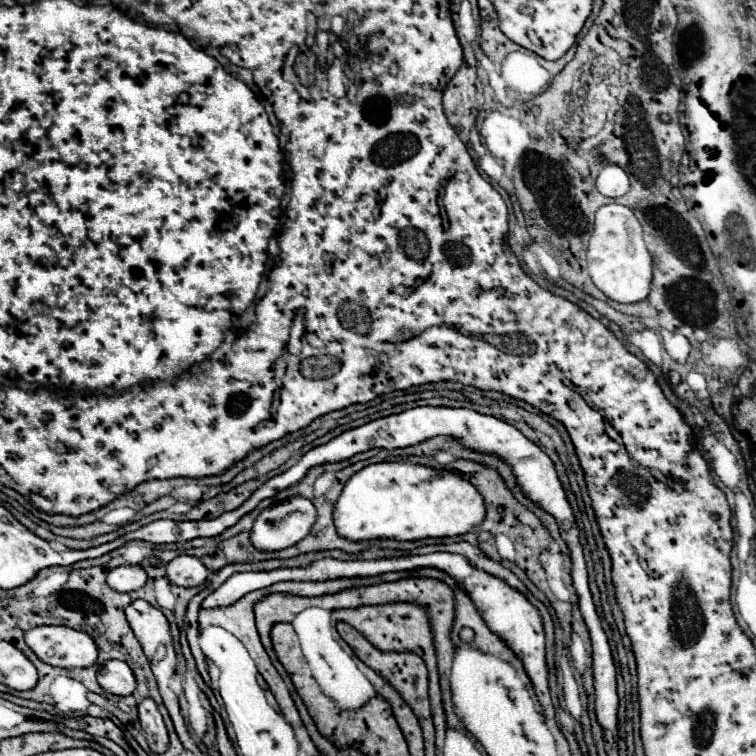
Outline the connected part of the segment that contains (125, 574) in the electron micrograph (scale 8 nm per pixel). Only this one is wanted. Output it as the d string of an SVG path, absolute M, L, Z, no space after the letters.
M126 565L116 567L108 573L108 585L116 591L136 591L146 583L148 575L140 565Z

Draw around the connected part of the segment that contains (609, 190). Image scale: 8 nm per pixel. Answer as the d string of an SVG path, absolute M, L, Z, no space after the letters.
M606 165L596 179L596 187L606 197L622 197L628 193L628 187L630 187L628 173L620 167Z

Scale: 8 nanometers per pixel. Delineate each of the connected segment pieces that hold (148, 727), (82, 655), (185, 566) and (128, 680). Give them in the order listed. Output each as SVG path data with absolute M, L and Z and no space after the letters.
M142 699L138 703L138 719L146 733L146 741L152 753L164 753L168 747L168 731L158 711L158 705L152 699Z
M34 627L26 633L28 647L54 667L90 667L96 663L96 643L90 635L64 627Z
M180 555L168 563L168 579L174 585L182 585L182 587L200 585L206 581L206 573L208 571L204 563L194 555Z
M106 661L98 671L98 683L106 693L132 695L136 689L136 677L124 661Z

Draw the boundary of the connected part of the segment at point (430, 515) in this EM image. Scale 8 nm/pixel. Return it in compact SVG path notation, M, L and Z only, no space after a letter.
M406 461L374 463L352 475L336 501L334 523L344 539L374 537L416 541L426 537L456 537L478 527L486 517L480 491L462 475Z

